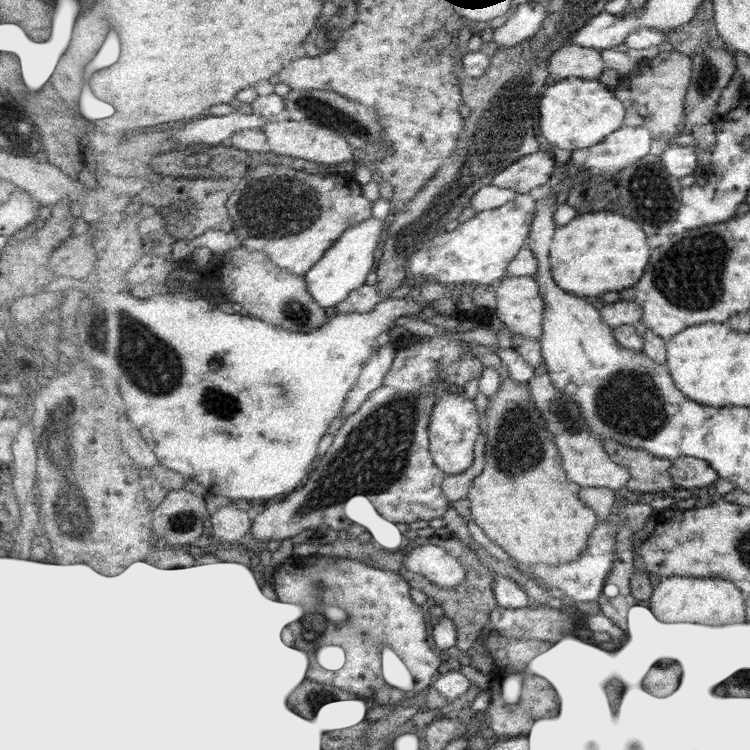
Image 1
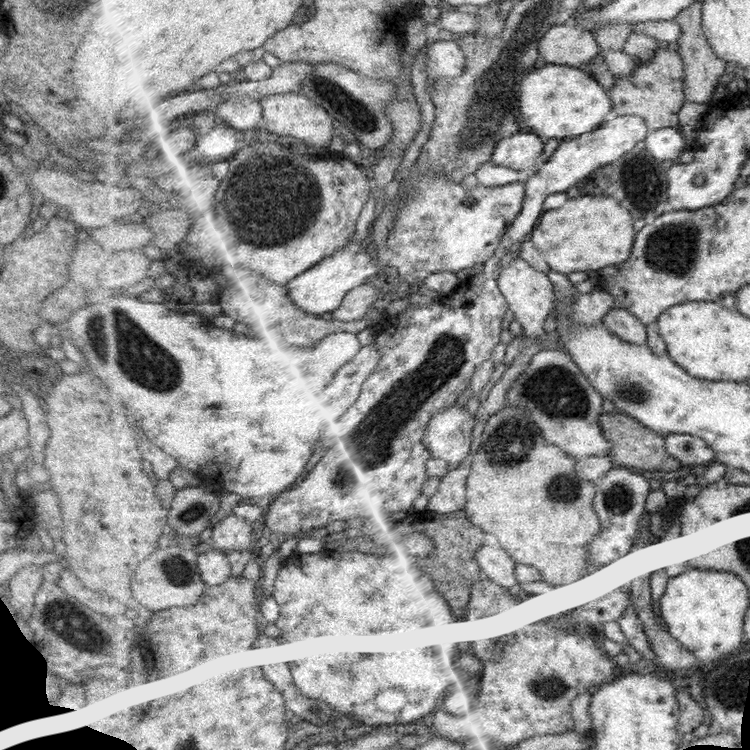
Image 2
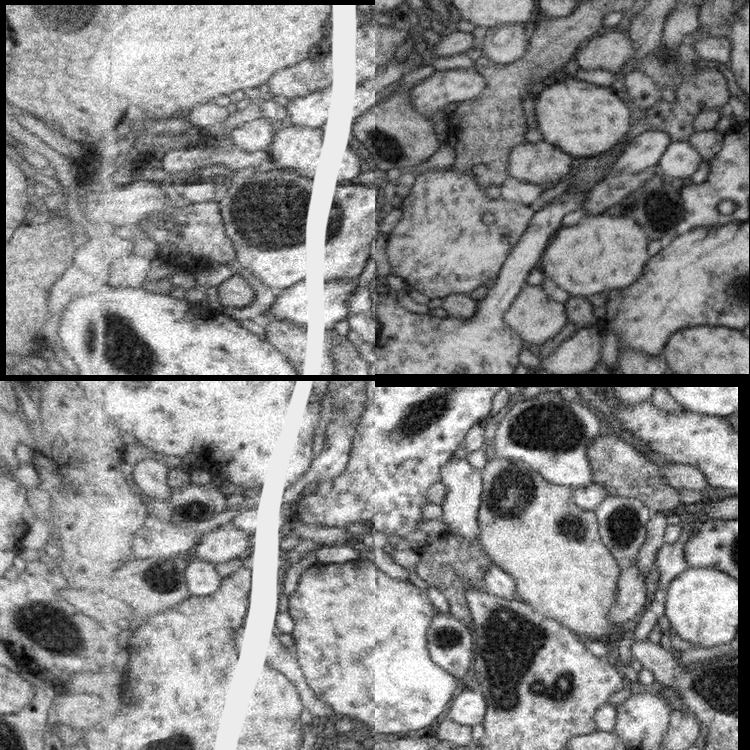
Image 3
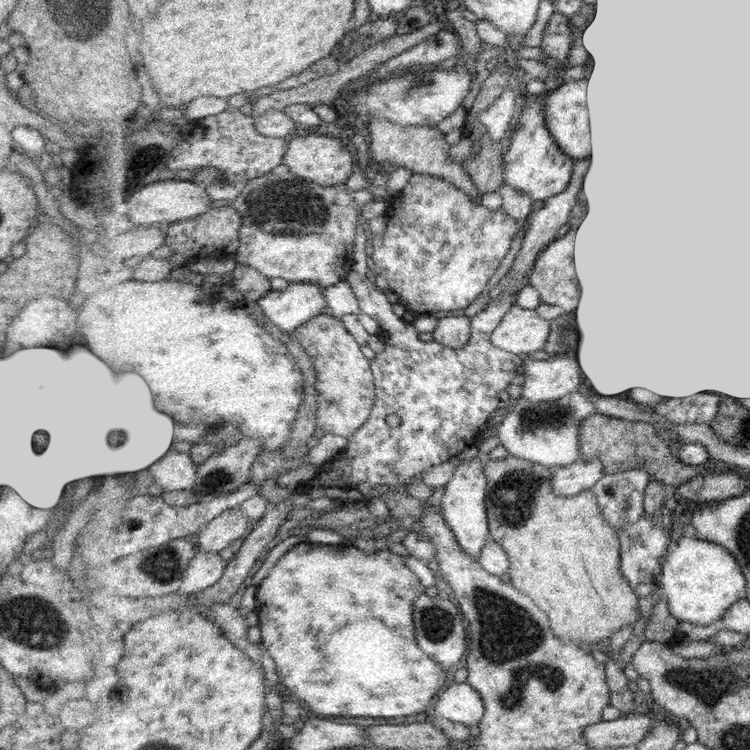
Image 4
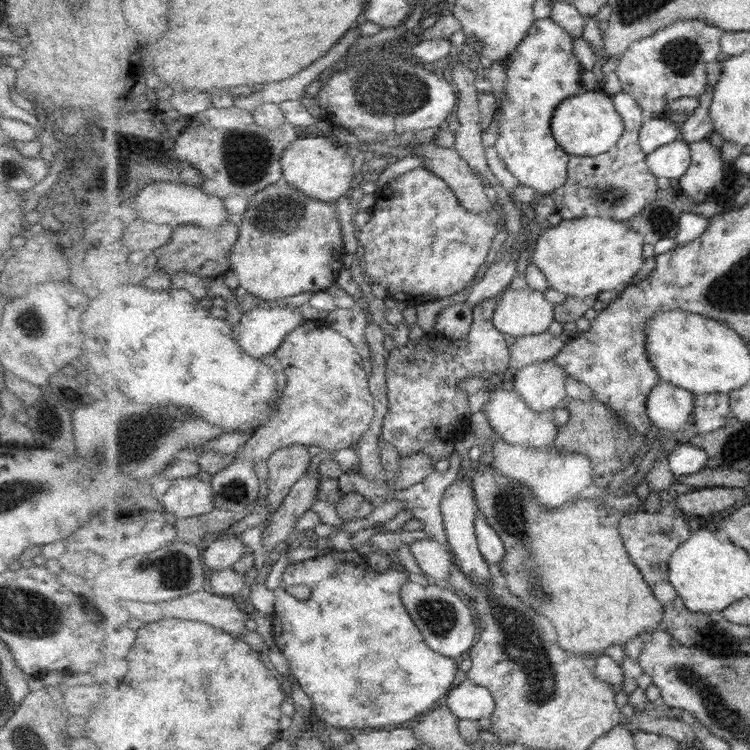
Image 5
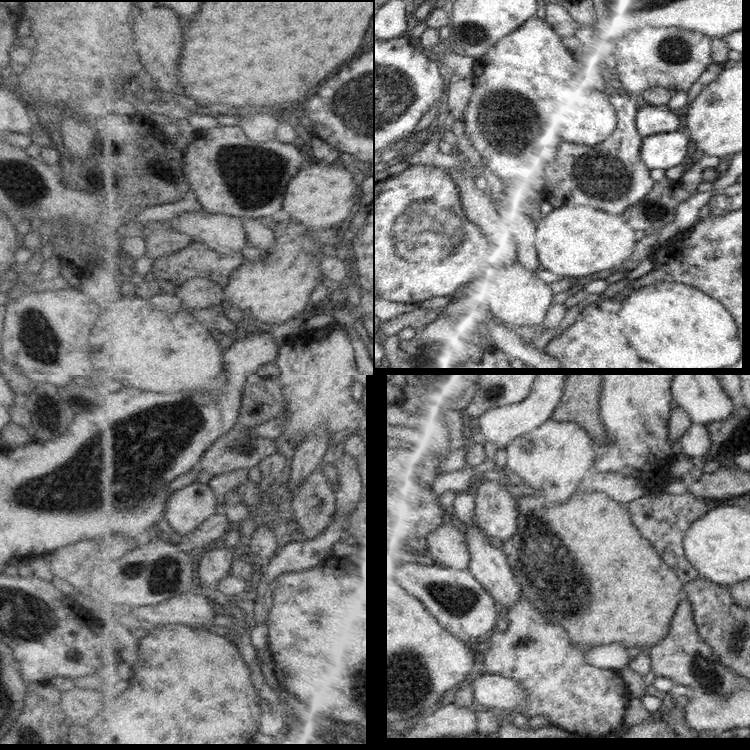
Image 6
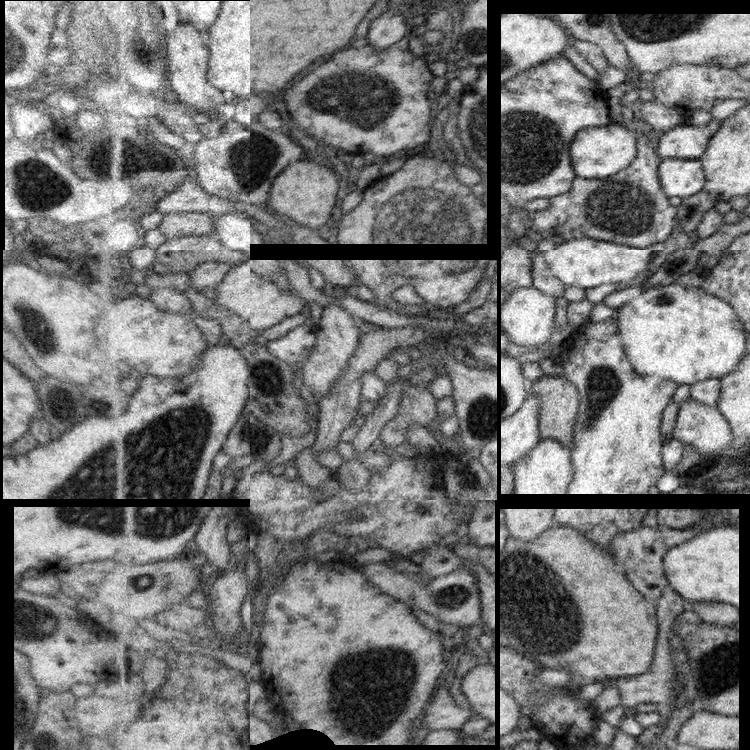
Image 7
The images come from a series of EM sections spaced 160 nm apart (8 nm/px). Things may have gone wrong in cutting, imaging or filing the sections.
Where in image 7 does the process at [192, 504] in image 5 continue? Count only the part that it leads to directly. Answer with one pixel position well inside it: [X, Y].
[212, 539]

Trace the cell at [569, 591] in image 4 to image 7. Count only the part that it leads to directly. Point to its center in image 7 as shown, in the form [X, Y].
[601, 626]

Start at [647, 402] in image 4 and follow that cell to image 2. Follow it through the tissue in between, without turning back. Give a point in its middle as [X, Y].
[623, 323]

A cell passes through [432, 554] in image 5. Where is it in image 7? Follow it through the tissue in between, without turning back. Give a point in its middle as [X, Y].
[438, 562]

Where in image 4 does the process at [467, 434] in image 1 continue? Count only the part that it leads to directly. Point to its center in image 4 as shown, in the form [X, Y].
[465, 501]

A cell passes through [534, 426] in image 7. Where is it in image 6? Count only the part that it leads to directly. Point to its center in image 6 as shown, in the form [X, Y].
[501, 426]

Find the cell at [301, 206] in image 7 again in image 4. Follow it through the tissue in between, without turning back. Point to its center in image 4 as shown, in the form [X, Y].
[324, 160]

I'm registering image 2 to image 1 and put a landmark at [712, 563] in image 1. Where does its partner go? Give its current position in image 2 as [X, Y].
[719, 566]

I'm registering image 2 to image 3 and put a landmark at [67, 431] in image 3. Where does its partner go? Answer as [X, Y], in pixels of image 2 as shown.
[91, 426]

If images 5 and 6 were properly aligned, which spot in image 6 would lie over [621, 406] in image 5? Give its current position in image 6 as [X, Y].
[635, 383]

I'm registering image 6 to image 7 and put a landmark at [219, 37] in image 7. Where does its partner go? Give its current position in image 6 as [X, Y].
[210, 43]

